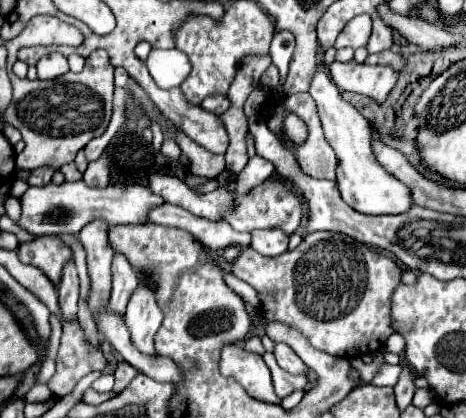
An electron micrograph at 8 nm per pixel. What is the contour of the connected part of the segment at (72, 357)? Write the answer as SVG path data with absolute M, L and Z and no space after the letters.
M78 321L64 323L64 335L62 335L58 357L56 357L56 373L48 381L50 391L56 397L64 397L74 389L74 385L84 375L104 367L106 367L106 359L102 351L90 347L84 341Z

